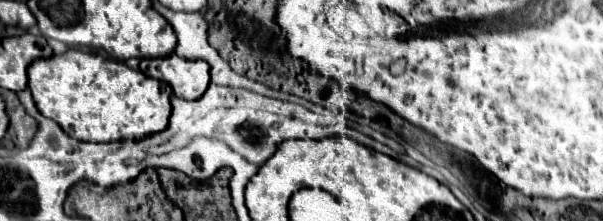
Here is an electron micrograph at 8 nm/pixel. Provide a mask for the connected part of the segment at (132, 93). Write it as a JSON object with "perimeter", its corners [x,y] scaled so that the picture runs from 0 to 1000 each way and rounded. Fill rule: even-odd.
{"perimeter":[[[126,217],[103,253],[60,271],[46,308],[46,398],[63,498],[133,643],[235,633],[275,588],[285,516],[285,398],[275,371],[245,353],[232,317],[216,317],[206,281]]]}

